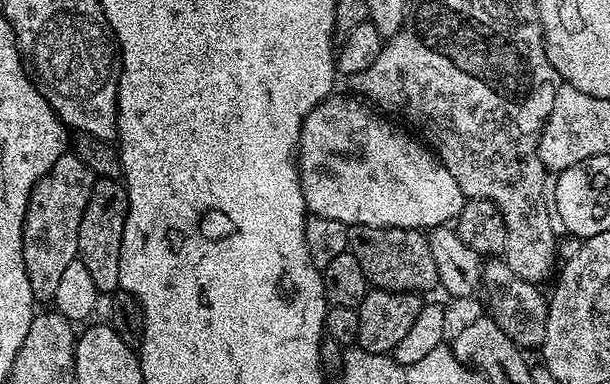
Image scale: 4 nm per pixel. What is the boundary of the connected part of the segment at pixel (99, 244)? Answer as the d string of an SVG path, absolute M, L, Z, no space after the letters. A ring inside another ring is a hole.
M97 178L91 188L91 200L79 224L79 261L87 264L98 295L109 296L119 287L119 248L123 244L123 224L127 220L129 197L124 185L116 178Z

